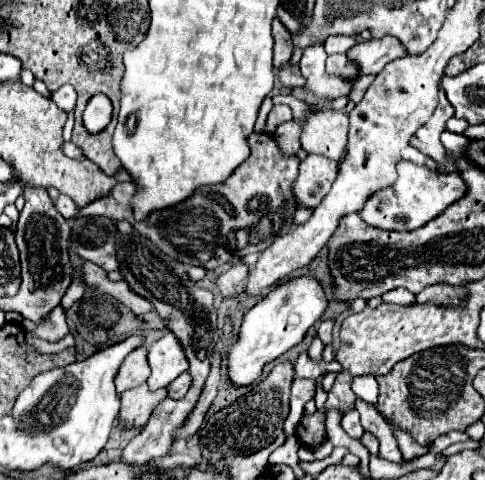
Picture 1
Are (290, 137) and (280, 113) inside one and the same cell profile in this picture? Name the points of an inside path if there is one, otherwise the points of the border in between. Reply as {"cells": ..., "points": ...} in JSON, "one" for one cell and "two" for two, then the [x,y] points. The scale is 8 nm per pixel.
{"cells":"two","points":[[273,134],[281,124],[293,120]]}

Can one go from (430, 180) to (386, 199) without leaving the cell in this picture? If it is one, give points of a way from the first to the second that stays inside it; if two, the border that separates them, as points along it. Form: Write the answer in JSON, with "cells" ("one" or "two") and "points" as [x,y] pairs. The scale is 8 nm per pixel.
{"cells":"one","points":[[418,209],[390,207]]}

